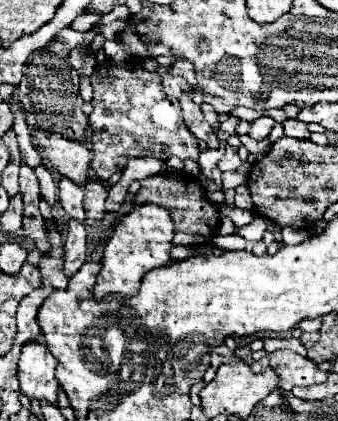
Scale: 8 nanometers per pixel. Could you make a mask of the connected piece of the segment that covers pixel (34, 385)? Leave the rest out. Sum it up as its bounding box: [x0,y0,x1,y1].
[19,342,59,404]

